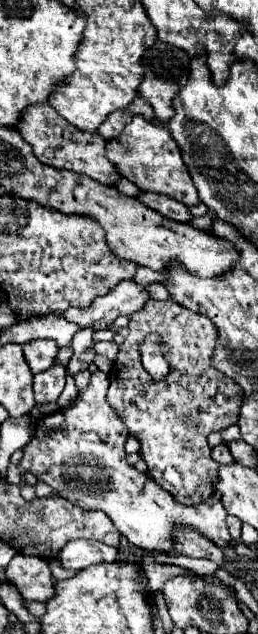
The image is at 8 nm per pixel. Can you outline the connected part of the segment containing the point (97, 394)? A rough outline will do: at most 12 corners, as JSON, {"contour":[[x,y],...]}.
{"contour":[[92,373],[62,425],[40,419],[20,469],[140,549],[174,525],[230,545],[214,493],[196,507],[126,463],[128,429]]}

